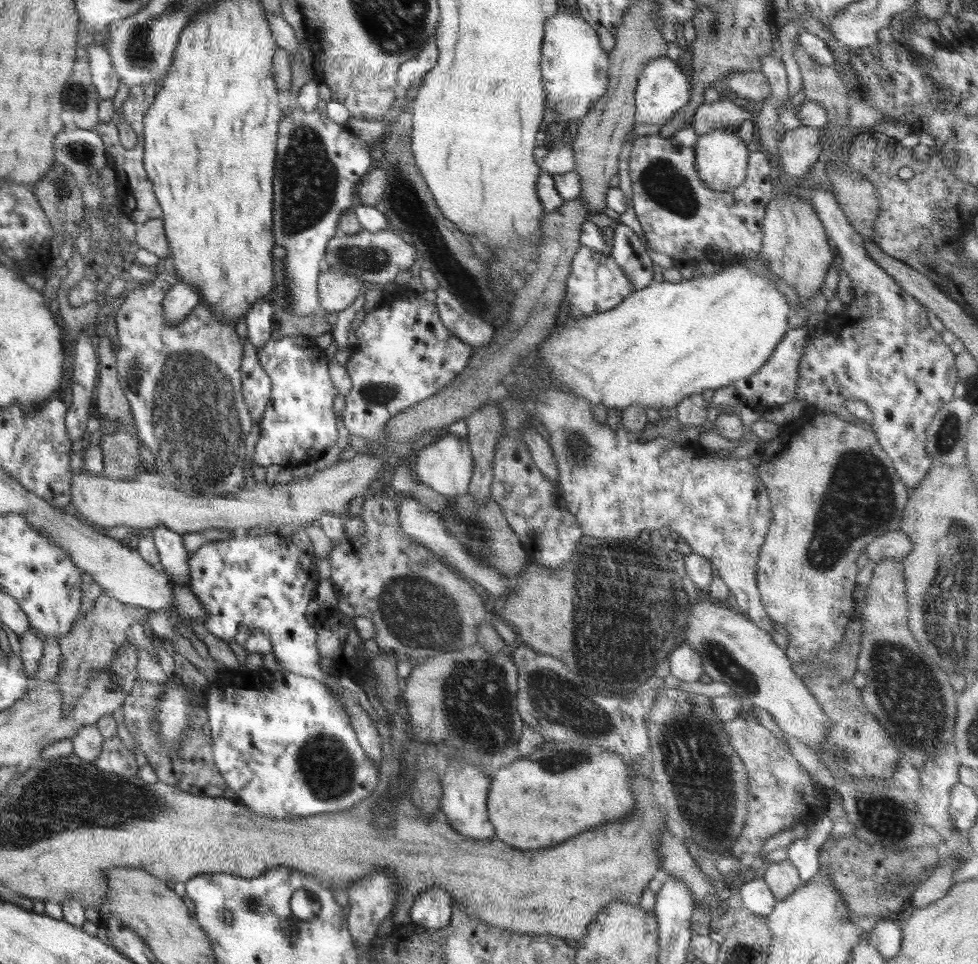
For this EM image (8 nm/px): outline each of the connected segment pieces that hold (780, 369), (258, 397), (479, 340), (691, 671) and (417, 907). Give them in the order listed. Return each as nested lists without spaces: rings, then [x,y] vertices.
[[[804,326],[798,329],[789,329],[788,332],[785,332],[784,338],[780,340],[764,365],[751,376],[735,382],[734,386],[738,390],[740,405],[750,405],[750,408],[758,413],[764,413],[776,404],[789,405],[796,396],[801,368],[800,362],[802,354],[805,353],[806,338],[809,338],[809,336],[810,333]]]
[[[247,340],[243,346],[241,360],[242,394],[248,408],[251,422],[260,427],[260,420],[264,416],[264,408],[272,390],[272,382],[258,361],[256,349]]]
[[[439,287],[436,291],[437,312],[440,321],[450,332],[474,346],[484,346],[492,340],[495,329],[486,324],[478,315],[468,313],[462,306],[460,300],[450,294],[449,290]]]
[[[688,644],[676,645],[666,661],[670,664],[670,675],[684,682],[698,681],[704,673],[700,656]]]
[[[430,886],[417,895],[412,904],[410,919],[420,928],[440,930],[451,920],[452,896],[440,886]]]

